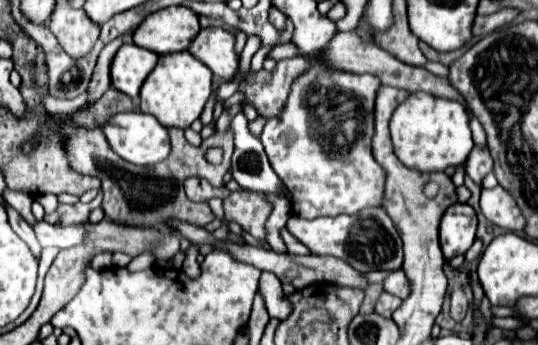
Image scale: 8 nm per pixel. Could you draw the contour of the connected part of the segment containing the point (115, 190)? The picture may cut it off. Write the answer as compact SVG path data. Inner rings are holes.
M64 122L62 132L66 136L66 150L68 150L70 166L80 174L90 174L90 176L96 176L102 180L102 192L104 192L102 210L116 224L154 228L166 220L180 220L180 222L190 222L194 226L206 226L208 222L212 222L216 218L212 214L208 202L188 200L188 196L184 192L184 180L190 176L204 176L204 178L208 178L208 182L214 188L224 186L224 174L230 170L230 158L232 158L232 150L234 150L232 130L228 130L224 134L214 132L210 138L206 138L202 142L200 148L194 148L186 142L184 130L170 128L168 134L172 140L172 152L164 162L150 166L150 168L132 166L130 162L124 162L108 146L108 140L104 138L104 132L100 128L86 130L86 128L76 128L72 122ZM210 148L222 148L224 156L222 156L220 164L210 164L206 160L206 152Z

